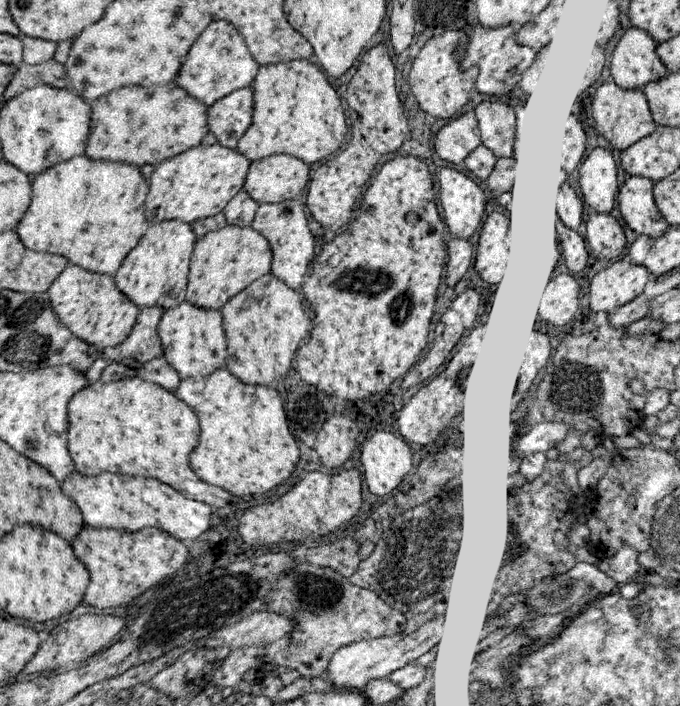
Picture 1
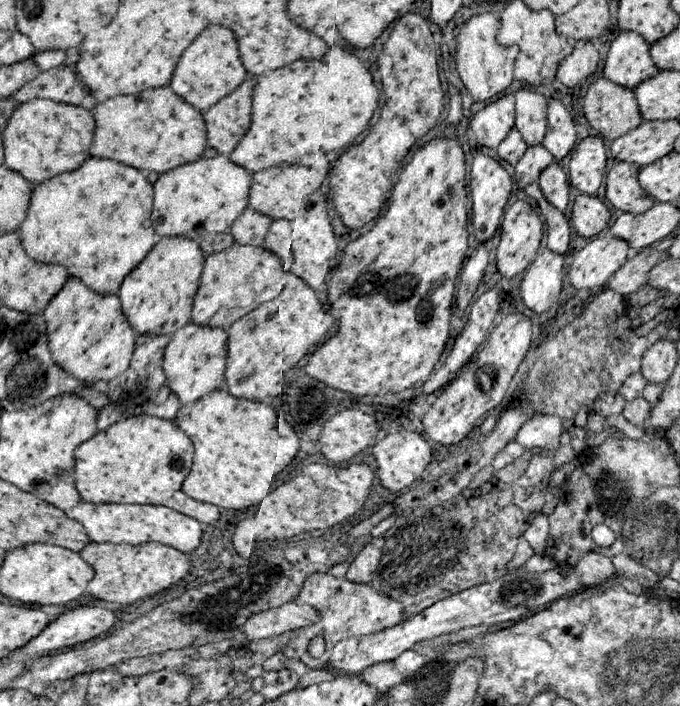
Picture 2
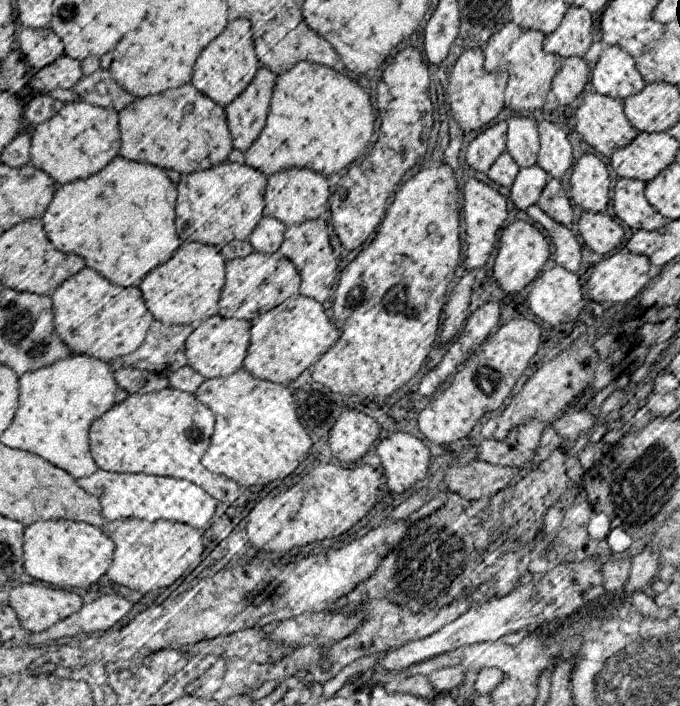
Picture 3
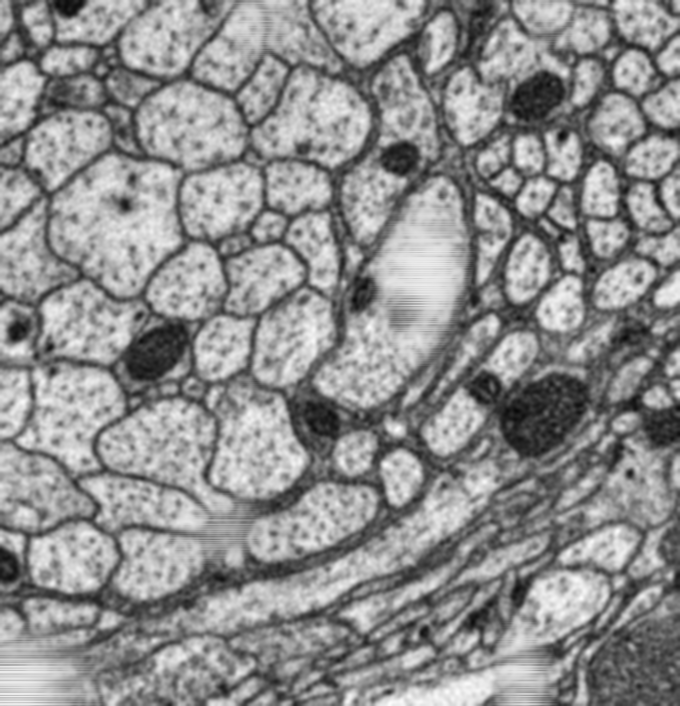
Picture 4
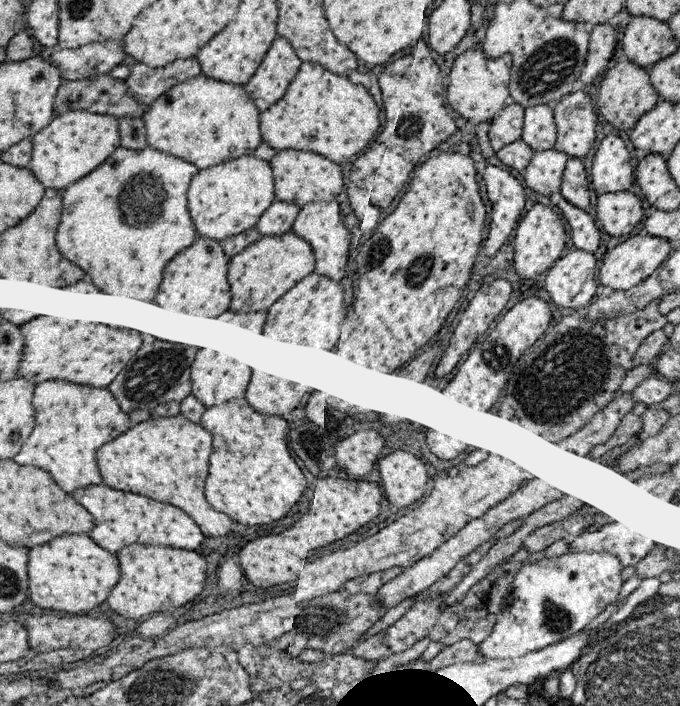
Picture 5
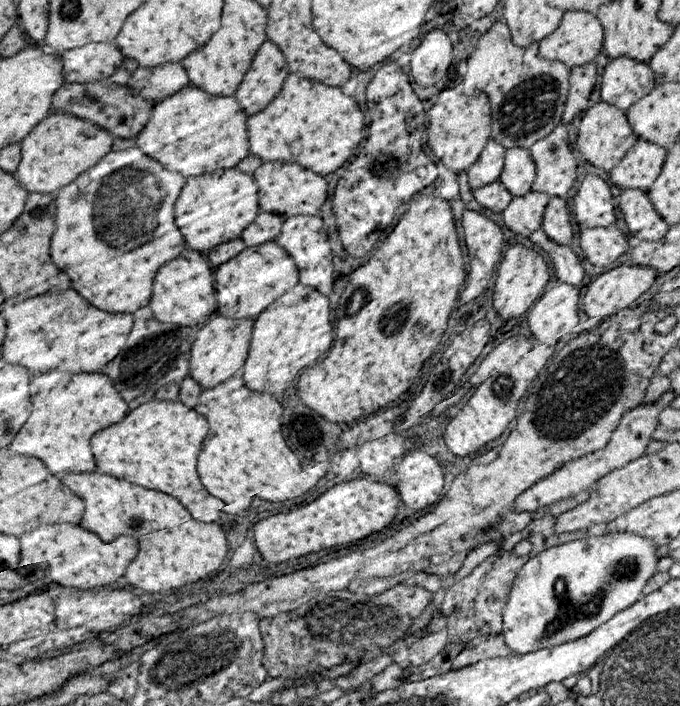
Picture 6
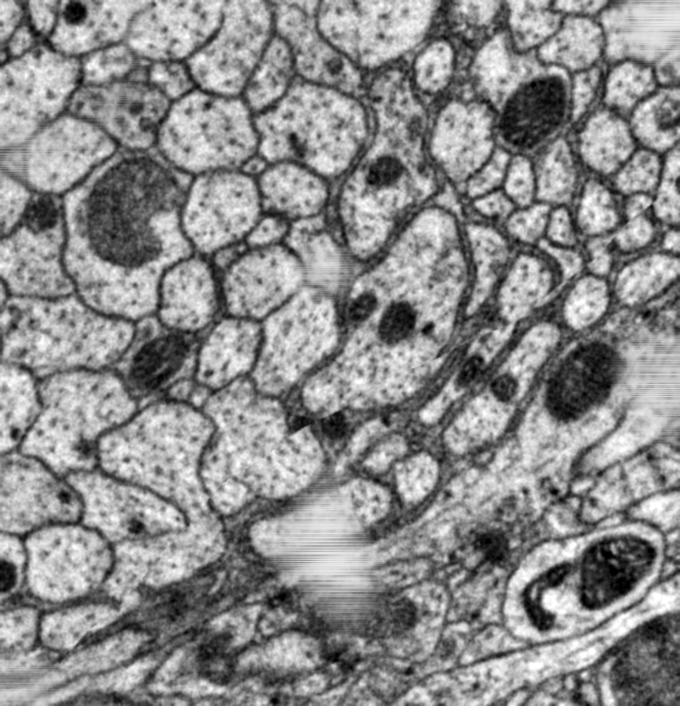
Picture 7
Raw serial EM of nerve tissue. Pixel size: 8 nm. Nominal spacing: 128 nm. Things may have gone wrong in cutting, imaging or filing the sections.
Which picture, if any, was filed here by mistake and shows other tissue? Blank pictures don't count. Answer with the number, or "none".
none

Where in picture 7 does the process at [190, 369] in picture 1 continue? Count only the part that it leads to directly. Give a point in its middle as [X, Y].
[230, 351]

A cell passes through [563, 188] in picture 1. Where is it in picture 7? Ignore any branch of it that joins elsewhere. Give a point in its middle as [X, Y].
[561, 231]

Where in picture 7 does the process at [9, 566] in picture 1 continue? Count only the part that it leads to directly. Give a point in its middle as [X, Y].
[65, 564]

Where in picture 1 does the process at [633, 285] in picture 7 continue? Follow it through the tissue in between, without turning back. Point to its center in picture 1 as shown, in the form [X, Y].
[619, 284]

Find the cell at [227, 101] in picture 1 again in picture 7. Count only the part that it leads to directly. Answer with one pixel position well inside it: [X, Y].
[275, 71]

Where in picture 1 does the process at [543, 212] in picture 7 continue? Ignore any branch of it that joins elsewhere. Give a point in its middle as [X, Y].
[508, 172]

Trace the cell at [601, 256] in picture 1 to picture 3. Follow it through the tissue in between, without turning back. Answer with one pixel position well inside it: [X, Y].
[601, 233]

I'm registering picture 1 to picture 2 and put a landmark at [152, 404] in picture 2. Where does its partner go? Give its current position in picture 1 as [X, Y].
[154, 372]

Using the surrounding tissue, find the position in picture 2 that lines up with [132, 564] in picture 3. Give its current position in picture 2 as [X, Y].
[114, 581]

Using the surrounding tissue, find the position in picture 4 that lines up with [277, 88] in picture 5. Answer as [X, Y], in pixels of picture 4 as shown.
[273, 94]

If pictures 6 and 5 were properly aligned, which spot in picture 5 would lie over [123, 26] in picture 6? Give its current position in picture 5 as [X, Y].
[139, 20]

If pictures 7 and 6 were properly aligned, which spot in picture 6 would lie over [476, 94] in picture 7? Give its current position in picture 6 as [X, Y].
[474, 91]

